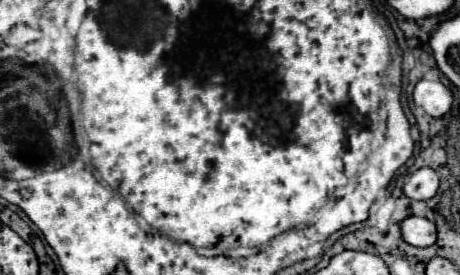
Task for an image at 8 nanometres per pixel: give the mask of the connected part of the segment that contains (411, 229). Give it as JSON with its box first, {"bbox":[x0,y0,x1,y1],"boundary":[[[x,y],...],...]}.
{"bbox":[400,216,436,248],"boundary":[[[408,216],[406,220],[400,222],[402,236],[408,244],[418,246],[418,248],[428,248],[436,242],[436,226],[428,218],[420,216]]]}

